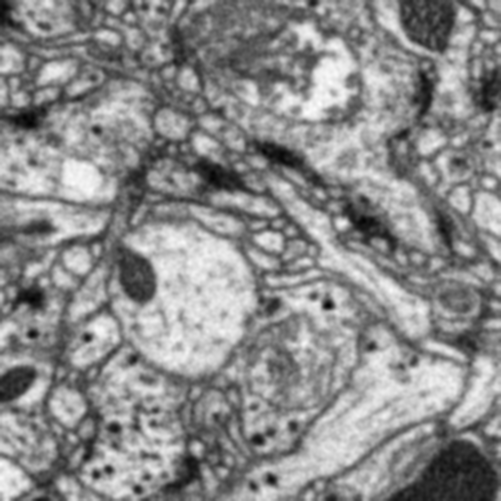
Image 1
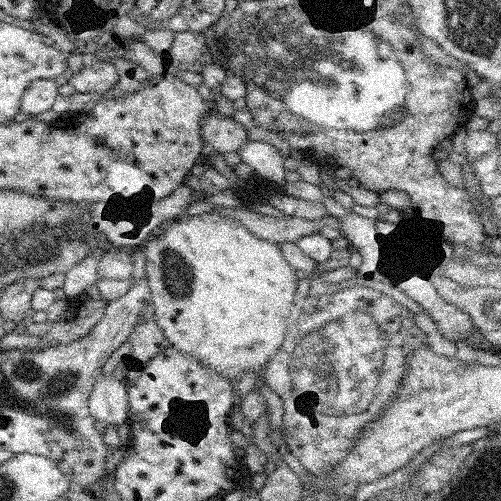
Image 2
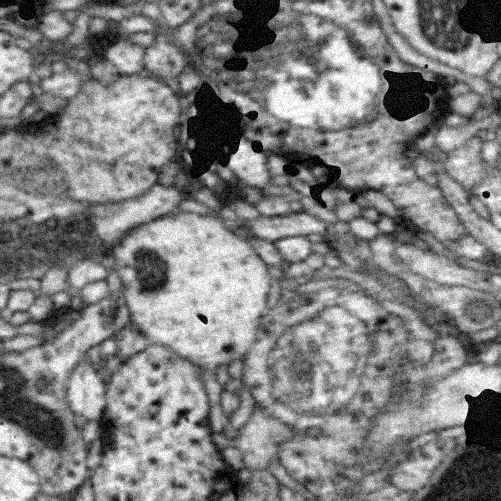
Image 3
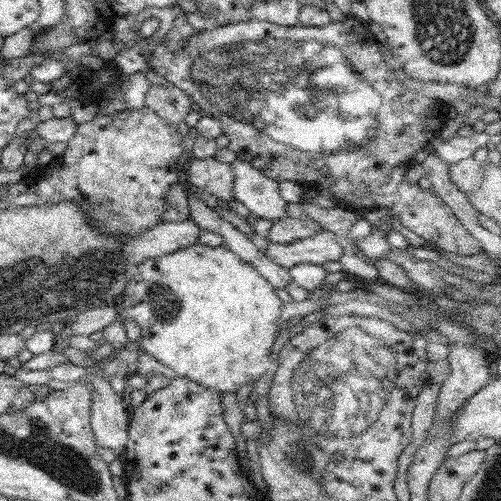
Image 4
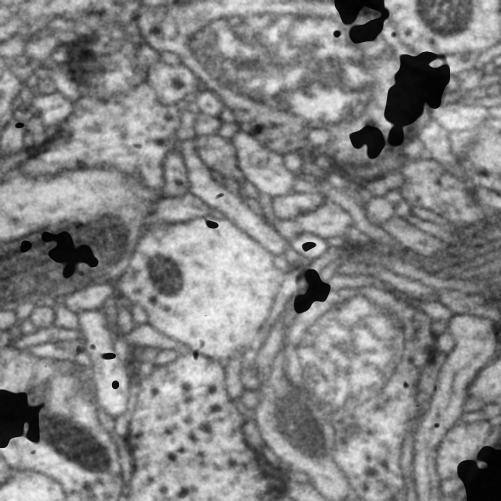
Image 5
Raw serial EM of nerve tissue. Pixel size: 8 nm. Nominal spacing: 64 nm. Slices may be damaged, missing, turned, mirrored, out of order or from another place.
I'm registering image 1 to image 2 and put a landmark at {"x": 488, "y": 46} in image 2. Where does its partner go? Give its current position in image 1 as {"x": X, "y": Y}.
{"x": 440, "y": 37}

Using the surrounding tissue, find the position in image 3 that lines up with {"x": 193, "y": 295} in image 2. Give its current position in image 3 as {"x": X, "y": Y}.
{"x": 171, "y": 295}

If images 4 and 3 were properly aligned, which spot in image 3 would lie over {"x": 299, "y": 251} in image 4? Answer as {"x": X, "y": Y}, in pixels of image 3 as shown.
{"x": 287, "y": 224}

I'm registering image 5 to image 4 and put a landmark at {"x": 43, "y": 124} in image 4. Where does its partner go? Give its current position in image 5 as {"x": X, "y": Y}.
{"x": 46, "y": 98}

